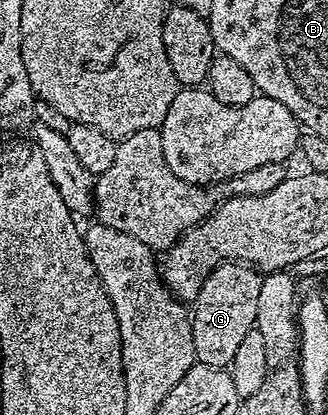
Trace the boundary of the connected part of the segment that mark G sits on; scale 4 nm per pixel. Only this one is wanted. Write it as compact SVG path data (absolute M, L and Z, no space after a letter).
M237 260L217 264L208 274L208 278L204 278L200 294L192 301L190 321L194 359L197 363L217 368L226 368L232 364L244 336L255 329L256 305L260 298L261 285L259 269Z

